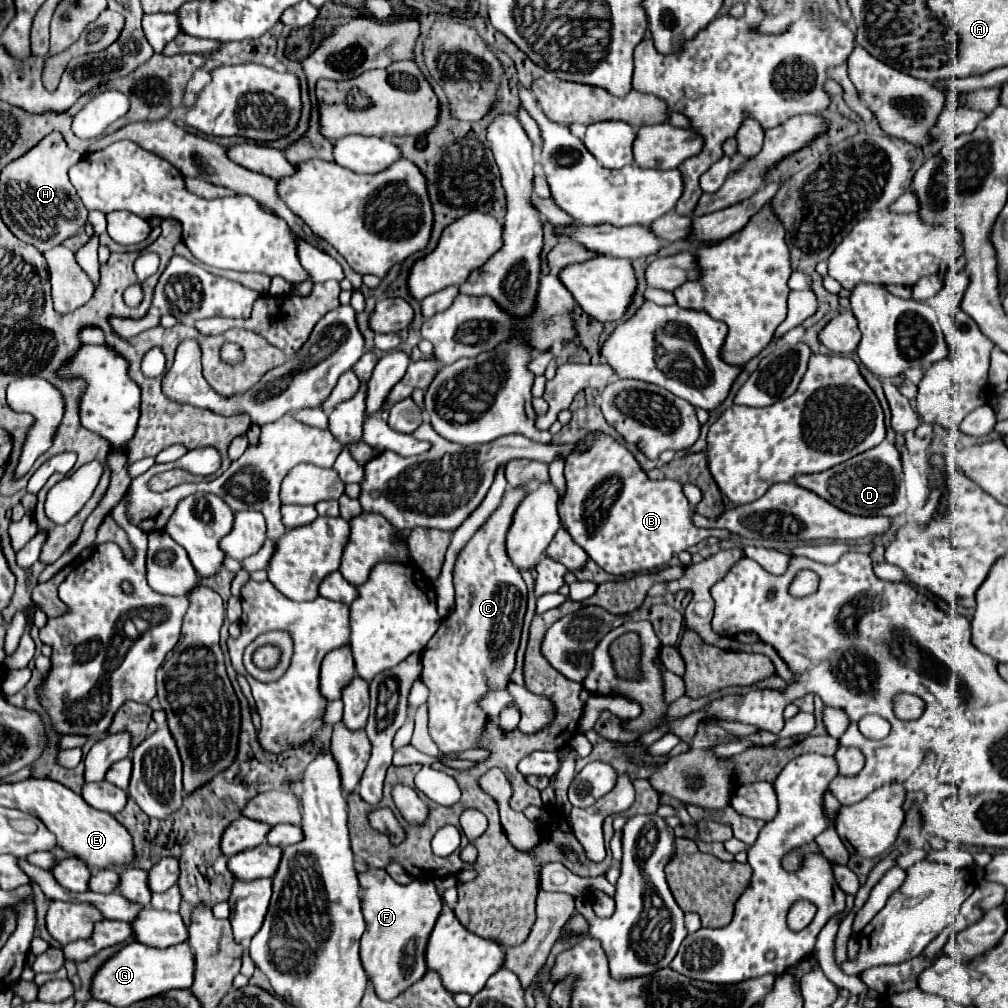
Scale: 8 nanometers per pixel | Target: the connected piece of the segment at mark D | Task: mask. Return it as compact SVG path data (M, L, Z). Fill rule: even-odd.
M884 440L876 448L862 452L826 472L820 474L806 474L794 476L794 482L820 498L828 500L836 508L854 514L854 516L898 516L906 510L906 494L904 494L904 480L902 480L902 466L900 454L892 442ZM828 482L830 482L830 496L828 496ZM846 502L846 504L844 504Z

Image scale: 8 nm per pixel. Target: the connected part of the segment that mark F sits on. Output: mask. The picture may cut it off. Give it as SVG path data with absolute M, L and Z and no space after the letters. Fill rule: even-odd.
M366 864L366 868L358 868L358 880L366 920L366 932L360 942L360 960L378 998L394 1000L426 972L424 948L440 914L442 902L430 880L414 880L408 886L400 886L384 868L374 868L370 864Z

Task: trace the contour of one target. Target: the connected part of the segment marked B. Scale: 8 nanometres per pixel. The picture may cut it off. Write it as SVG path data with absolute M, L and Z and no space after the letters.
M590 434L582 438L590 448L580 454L572 452L566 460L564 476L566 476L566 496L558 504L560 520L572 534L574 542L584 548L584 552L608 574L630 574L630 572L644 572L656 566L664 566L672 554L688 550L696 546L706 536L716 536L720 540L728 540L732 532L726 530L704 530L696 528L690 522L690 504L682 494L682 484L674 480L650 480L642 468L638 466L636 458L614 438L604 434Z

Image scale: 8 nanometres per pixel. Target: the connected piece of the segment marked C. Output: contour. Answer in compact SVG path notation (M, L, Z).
M508 488L496 512L492 512L458 554L454 566L456 608L422 650L422 682L430 690L428 728L432 740L444 754L476 748L488 720L478 708L478 700L488 686L506 688L510 672L514 670L514 656L526 612L526 584L518 568L510 564L510 556L506 556L506 536L514 510L524 496L524 488Z

